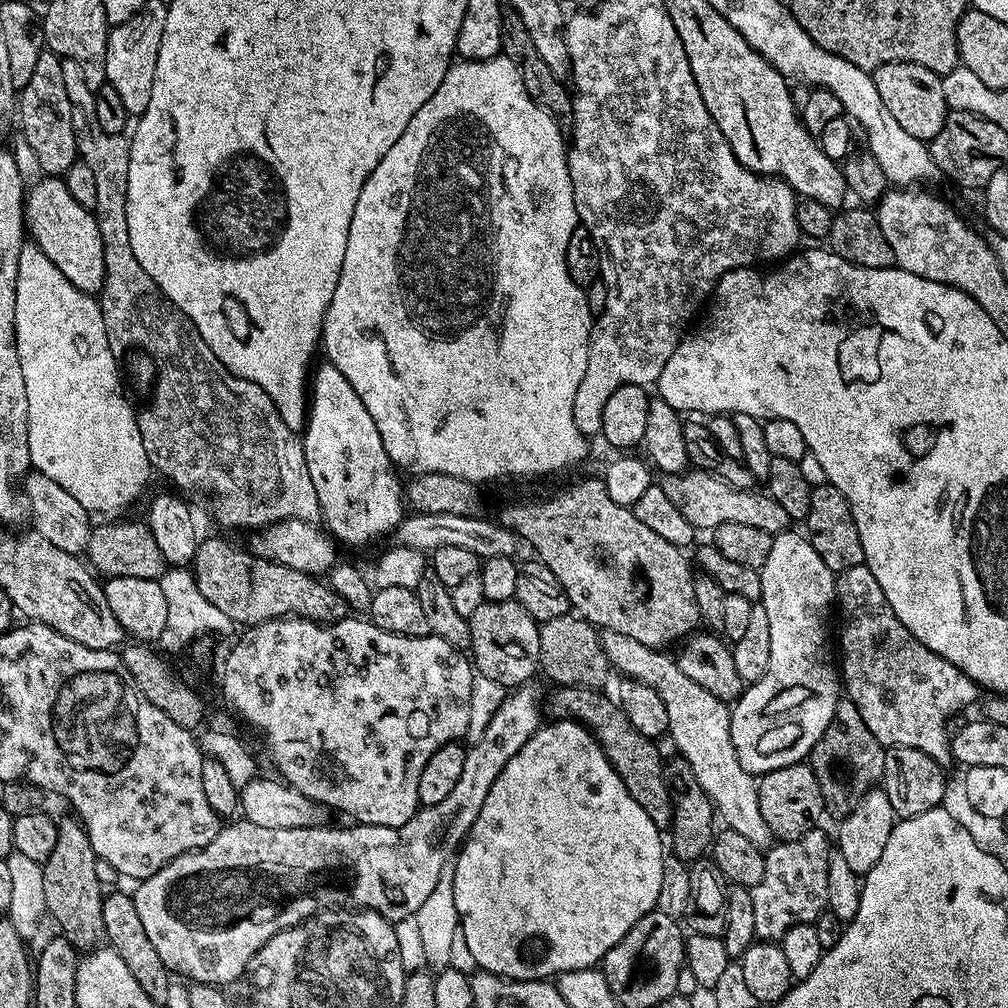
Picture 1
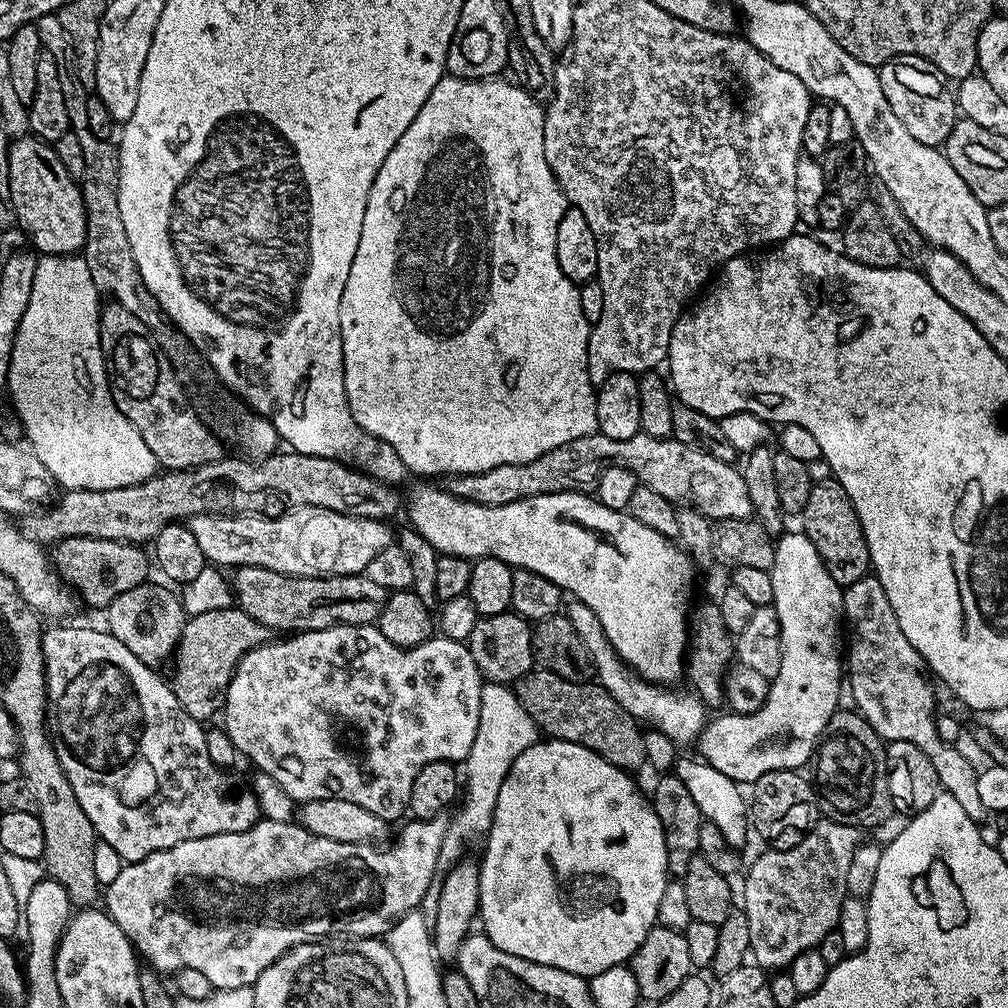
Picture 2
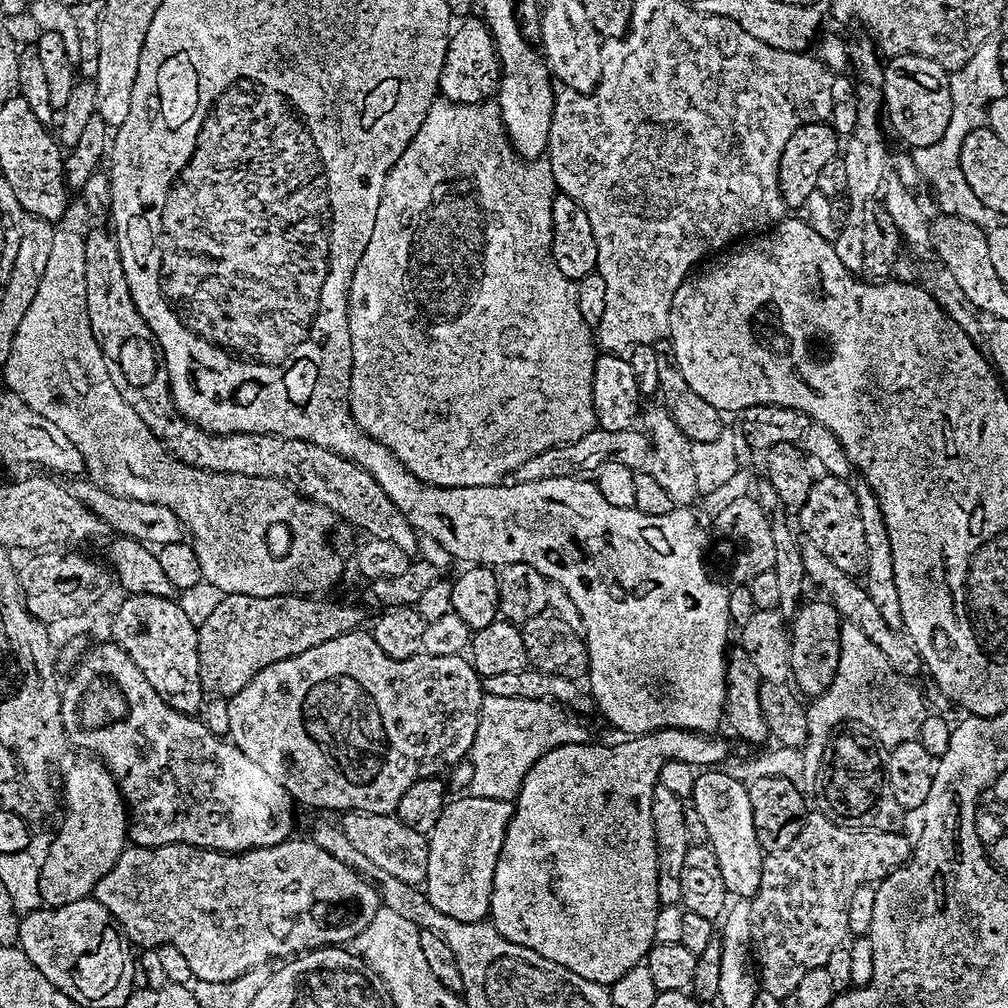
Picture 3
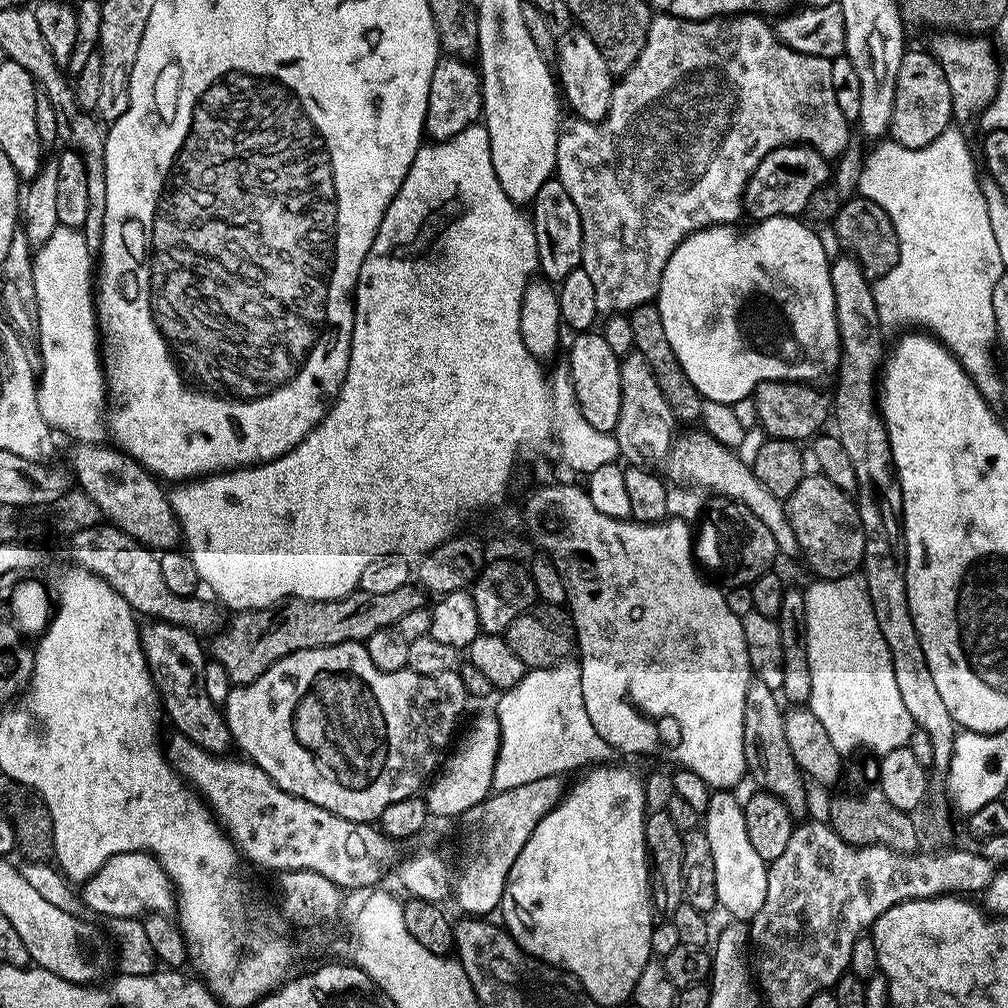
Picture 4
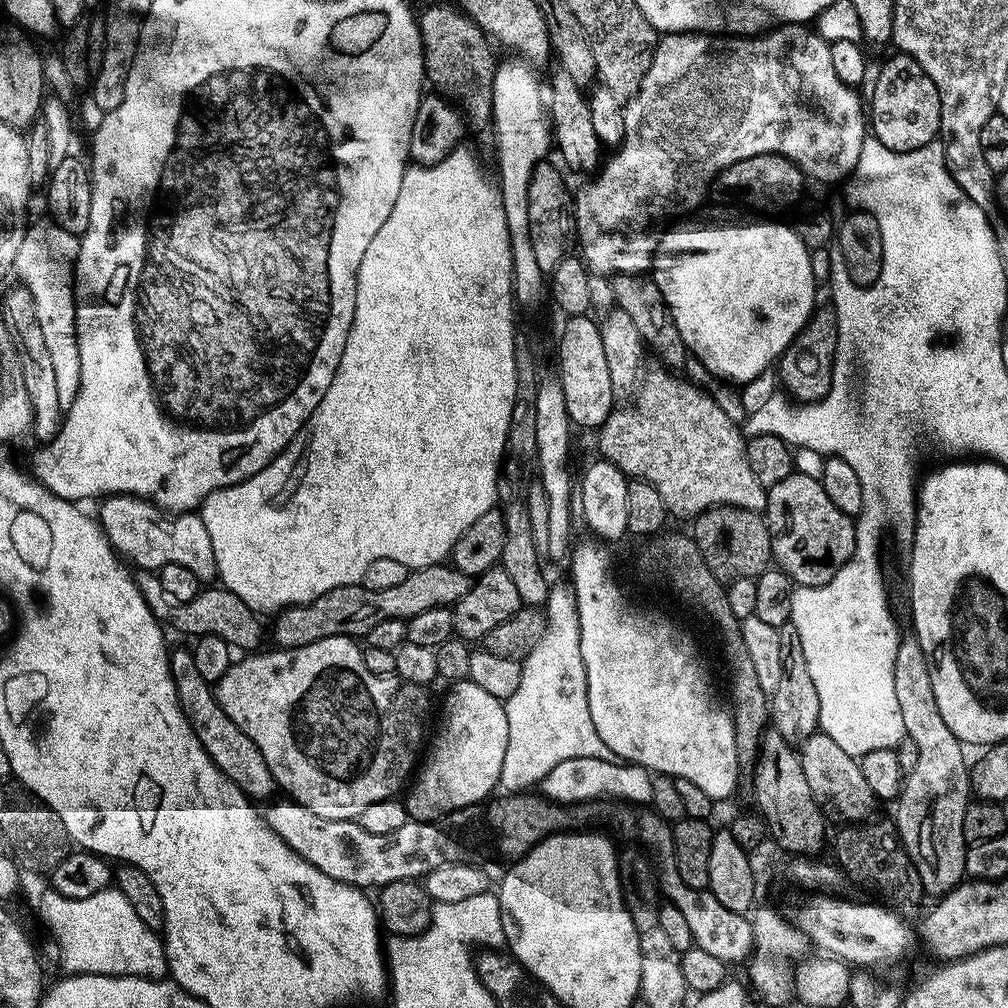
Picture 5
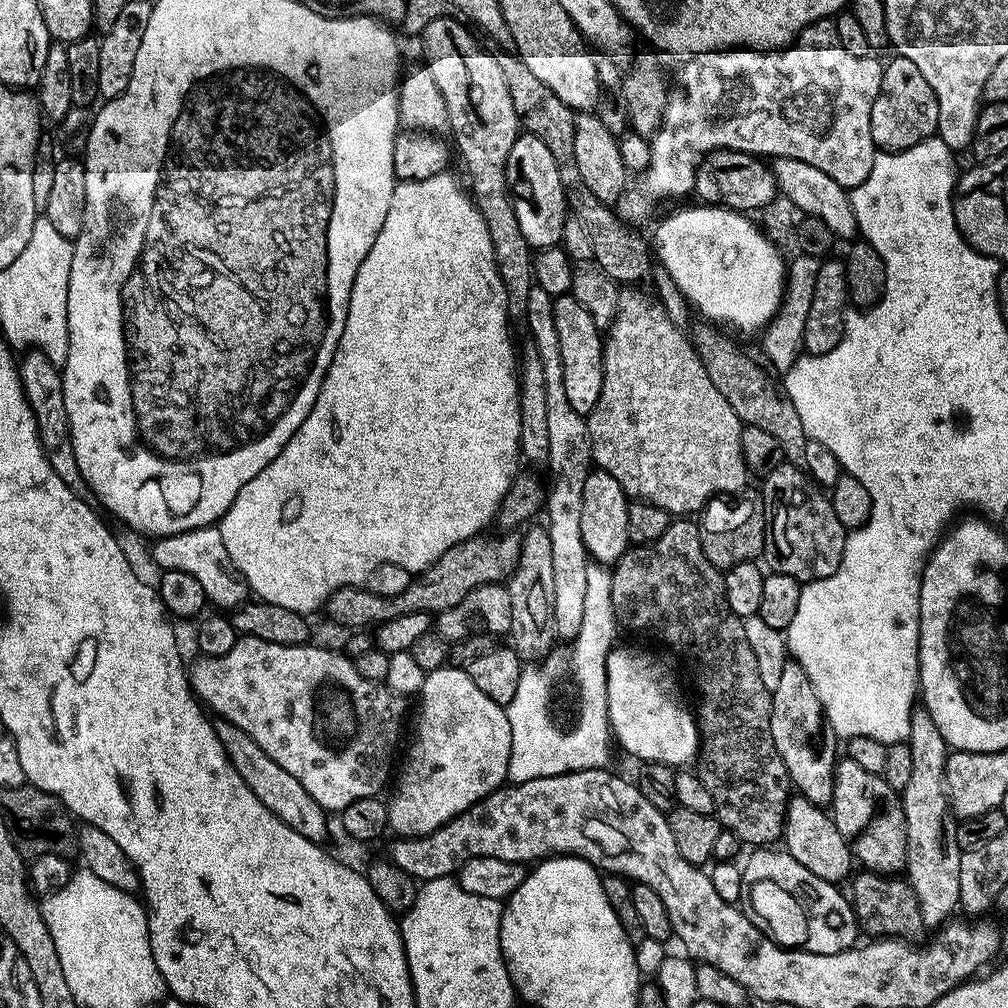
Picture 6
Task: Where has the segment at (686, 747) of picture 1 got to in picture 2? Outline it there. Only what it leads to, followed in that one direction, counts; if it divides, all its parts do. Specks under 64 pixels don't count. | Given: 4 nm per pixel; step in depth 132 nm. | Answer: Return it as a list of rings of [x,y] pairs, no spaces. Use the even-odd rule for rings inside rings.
[[[572,598],[569,601],[569,604],[568,601],[566,604],[566,615],[570,625],[581,638],[586,654],[589,655],[595,683],[605,688],[610,698],[614,698],[614,702],[618,702],[618,706],[626,710],[626,714],[633,716],[637,722],[643,722],[653,729],[664,732],[677,746],[688,744],[691,740],[699,741],[706,725],[706,709],[699,695],[687,696],[684,692],[672,692],[676,690],[663,684],[652,684],[644,680],[617,656],[594,610],[590,610],[590,606],[586,606],[578,599]]]

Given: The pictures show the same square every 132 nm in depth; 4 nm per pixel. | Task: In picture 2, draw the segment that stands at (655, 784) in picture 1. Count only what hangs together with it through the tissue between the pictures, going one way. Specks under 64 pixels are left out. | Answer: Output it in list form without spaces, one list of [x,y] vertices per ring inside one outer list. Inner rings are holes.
[[[533,667],[520,680],[515,681],[514,694],[536,723],[537,729],[545,737],[574,742],[586,746],[586,750],[596,752],[608,764],[635,773],[635,768],[644,768],[646,764],[646,743],[641,725],[610,698],[605,688],[595,682],[568,681],[542,667]]]

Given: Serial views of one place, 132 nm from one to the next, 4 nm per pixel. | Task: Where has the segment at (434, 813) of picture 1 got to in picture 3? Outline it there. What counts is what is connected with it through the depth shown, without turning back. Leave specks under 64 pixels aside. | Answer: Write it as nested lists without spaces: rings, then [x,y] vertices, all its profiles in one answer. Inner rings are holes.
[[[311,838],[296,839],[286,839],[278,846],[252,848],[248,852],[213,852],[192,848],[188,844],[171,844],[157,848],[128,846],[117,855],[114,866],[109,868],[106,875],[101,876],[97,884],[94,885],[94,899],[102,906],[106,906],[108,913],[119,922],[120,927],[124,929],[125,936],[132,941],[137,949],[155,950],[163,944],[169,944],[189,960],[190,970],[197,981],[230,982],[240,975],[246,974],[252,968],[266,965],[267,960],[277,959],[276,961],[279,961],[281,958],[292,958],[313,948],[347,945],[358,934],[362,934],[362,930],[366,930],[366,926],[370,926],[370,918],[374,918],[374,914],[378,914],[378,910],[382,906],[380,894],[371,882],[358,875],[350,866],[338,862],[338,858],[326,854],[326,850],[318,847]]]

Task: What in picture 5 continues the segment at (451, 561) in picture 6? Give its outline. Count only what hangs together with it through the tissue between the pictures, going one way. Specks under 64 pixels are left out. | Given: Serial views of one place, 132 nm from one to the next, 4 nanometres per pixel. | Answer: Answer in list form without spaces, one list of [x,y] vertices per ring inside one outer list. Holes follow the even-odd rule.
[[[447,563],[431,564],[425,568],[409,571],[406,582],[393,586],[390,590],[370,590],[360,584],[347,584],[322,594],[308,604],[293,604],[275,617],[276,625],[271,625],[270,636],[281,648],[301,648],[310,642],[335,636],[364,638],[378,623],[387,619],[400,619],[405,622],[422,614],[422,610],[434,610],[455,606],[470,590],[473,577],[459,572]]]

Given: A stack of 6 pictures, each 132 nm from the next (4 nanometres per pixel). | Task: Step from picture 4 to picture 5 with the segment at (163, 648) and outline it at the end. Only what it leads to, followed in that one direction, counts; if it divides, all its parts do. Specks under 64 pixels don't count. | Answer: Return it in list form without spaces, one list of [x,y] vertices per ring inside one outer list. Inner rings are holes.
[[[173,647],[170,652],[170,663],[180,705],[194,734],[198,734],[198,742],[202,742],[206,754],[210,754],[218,770],[229,776],[253,801],[261,802],[260,800],[264,799],[267,801],[272,788],[274,792],[274,781],[266,766],[266,758],[262,758],[262,750],[258,750],[254,741],[238,726],[234,726],[226,710],[222,710],[222,706],[216,701],[213,685],[198,674],[194,658],[188,648]]]

